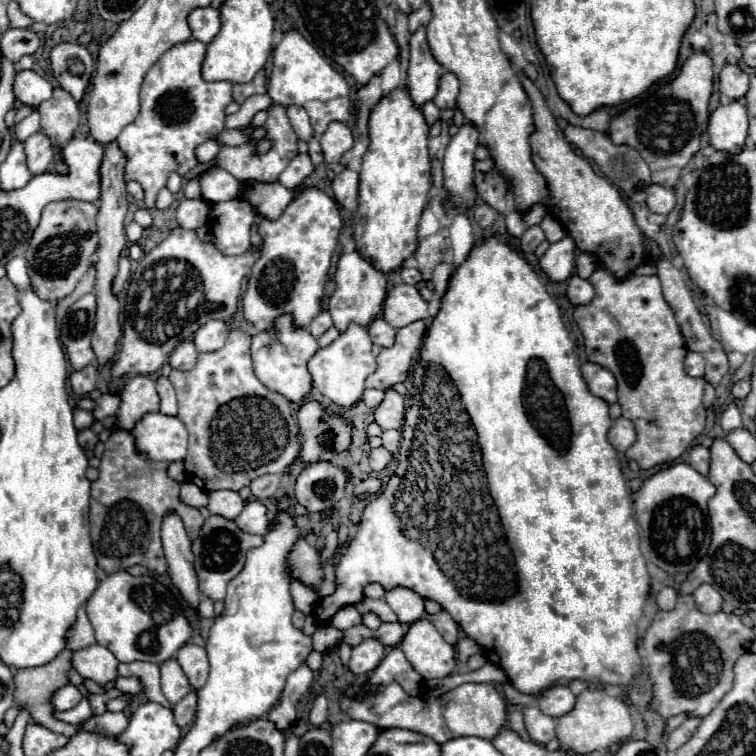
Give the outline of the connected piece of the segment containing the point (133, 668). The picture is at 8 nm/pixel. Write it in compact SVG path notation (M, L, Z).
M137 661L137 663L121 663L119 665L119 675L121 677L137 677L141 681L141 685L149 691L145 691L149 701L157 701L163 707L171 707L171 703L163 697L161 687L159 687L159 665L155 663L145 663L145 661Z

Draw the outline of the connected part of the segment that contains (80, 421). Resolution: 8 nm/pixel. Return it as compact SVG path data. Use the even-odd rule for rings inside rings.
M75 409L73 421L75 421L75 427L77 427L77 429L85 429L85 427L91 427L91 423L93 423L95 419L93 419L93 413L91 413L91 411Z

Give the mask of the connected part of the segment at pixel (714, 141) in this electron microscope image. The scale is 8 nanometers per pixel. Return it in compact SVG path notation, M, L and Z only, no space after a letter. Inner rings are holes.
M729 101L713 111L709 119L709 139L715 151L743 151L747 139L747 109L741 101Z

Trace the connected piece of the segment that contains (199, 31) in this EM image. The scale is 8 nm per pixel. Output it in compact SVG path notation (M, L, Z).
M213 7L197 9L193 11L193 15L189 15L189 27L197 41L211 43L221 29L221 13Z

